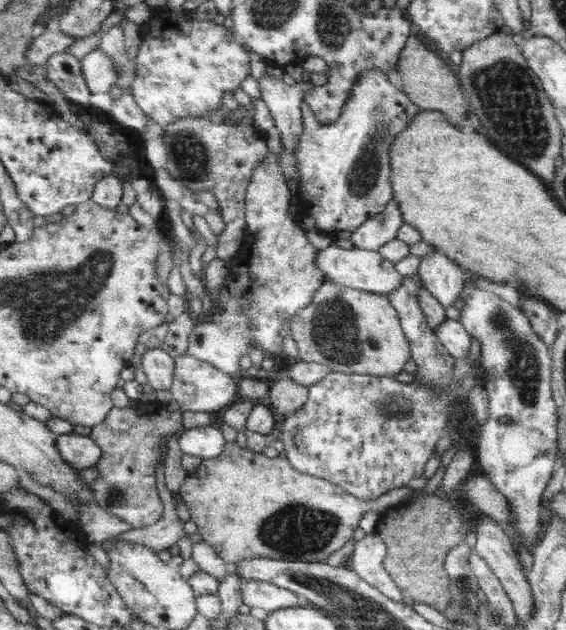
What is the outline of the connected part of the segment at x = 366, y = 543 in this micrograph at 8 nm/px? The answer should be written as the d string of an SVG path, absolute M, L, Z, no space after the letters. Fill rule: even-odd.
M372 532L356 541L355 548L350 555L351 566L360 577L387 594L392 601L402 603L405 601L402 590L384 565L388 552L386 542L378 533Z

